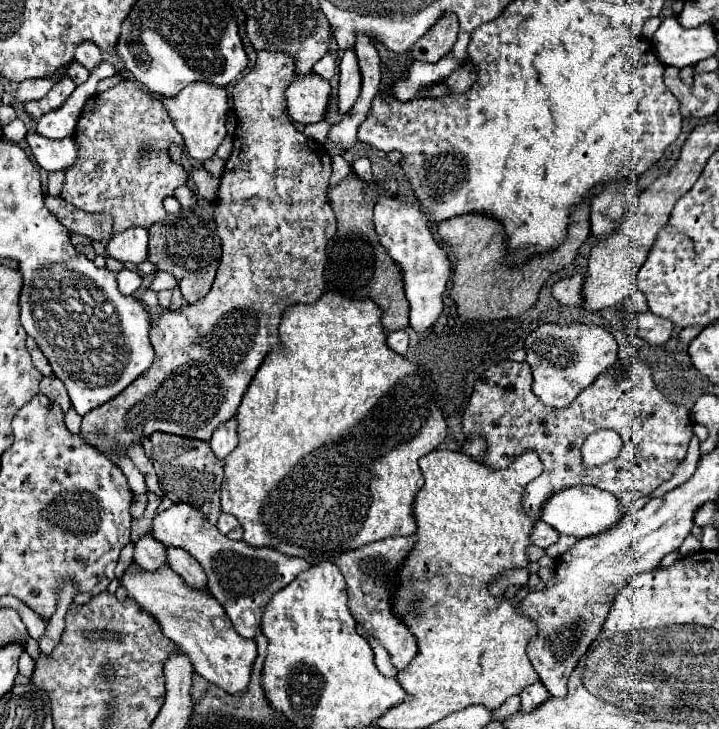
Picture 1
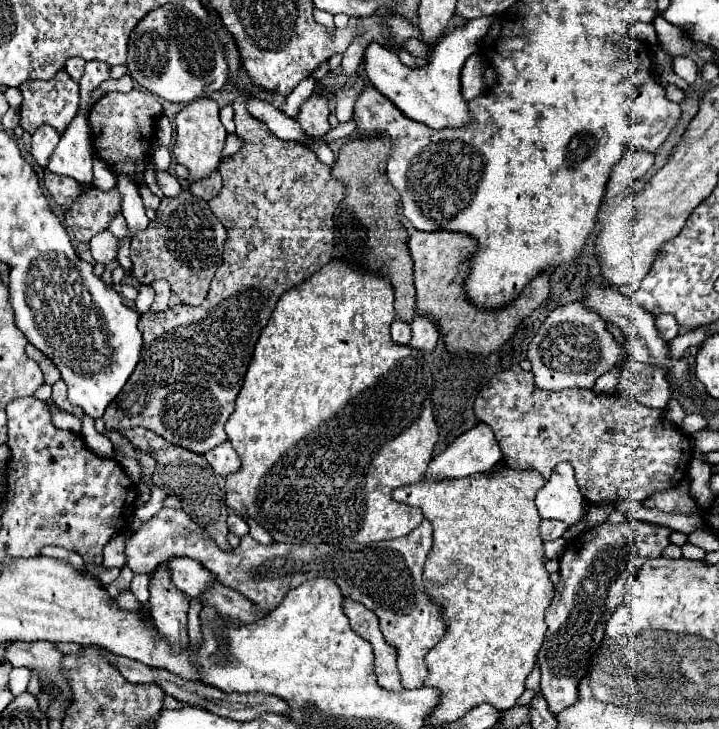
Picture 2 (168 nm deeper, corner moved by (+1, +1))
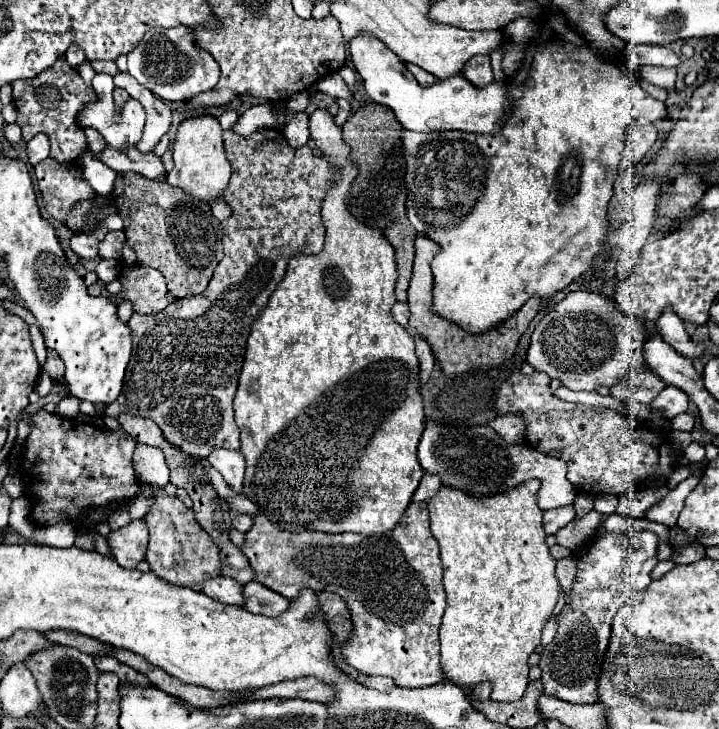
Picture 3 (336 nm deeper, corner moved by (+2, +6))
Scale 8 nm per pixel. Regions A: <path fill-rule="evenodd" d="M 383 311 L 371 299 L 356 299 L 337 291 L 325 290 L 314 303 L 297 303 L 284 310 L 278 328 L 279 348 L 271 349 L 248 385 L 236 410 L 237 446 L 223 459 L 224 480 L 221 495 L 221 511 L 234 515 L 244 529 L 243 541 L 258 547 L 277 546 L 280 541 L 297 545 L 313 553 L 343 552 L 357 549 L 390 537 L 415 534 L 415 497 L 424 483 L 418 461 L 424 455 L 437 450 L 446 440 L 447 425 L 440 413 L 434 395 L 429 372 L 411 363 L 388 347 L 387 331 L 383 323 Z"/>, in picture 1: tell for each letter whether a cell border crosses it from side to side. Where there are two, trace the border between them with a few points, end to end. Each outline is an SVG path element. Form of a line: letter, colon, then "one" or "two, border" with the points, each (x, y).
A: one

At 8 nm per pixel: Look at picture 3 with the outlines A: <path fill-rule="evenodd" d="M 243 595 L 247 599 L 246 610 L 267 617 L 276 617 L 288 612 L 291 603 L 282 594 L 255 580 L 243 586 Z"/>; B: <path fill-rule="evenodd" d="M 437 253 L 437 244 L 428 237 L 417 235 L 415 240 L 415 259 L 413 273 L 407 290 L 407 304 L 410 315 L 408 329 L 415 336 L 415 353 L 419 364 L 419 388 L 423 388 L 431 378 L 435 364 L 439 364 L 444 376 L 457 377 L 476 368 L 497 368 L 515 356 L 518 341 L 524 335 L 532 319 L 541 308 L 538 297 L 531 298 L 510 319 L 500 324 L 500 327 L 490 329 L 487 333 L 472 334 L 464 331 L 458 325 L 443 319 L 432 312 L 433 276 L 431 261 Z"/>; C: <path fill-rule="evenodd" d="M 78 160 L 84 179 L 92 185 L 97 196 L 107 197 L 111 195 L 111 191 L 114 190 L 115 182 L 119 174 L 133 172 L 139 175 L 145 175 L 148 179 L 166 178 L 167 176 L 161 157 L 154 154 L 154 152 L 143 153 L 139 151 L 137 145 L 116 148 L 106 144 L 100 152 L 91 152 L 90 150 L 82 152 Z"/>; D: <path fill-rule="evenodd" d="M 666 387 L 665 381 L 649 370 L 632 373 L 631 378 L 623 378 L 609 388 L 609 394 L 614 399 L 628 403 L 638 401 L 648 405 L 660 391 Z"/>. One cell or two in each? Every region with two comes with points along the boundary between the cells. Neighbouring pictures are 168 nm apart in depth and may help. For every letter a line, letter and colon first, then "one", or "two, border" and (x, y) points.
A: one
B: two, border (415, 336), (418, 335), (426, 341), (437, 363)
C: two, border (93, 152), (92, 156), (94, 158), (119, 173)
D: one

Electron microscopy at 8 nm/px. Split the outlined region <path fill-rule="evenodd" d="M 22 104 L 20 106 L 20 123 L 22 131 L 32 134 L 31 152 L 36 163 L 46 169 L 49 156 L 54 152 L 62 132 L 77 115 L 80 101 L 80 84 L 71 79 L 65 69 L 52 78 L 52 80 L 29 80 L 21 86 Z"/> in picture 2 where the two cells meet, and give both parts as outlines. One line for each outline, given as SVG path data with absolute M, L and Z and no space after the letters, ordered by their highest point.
M65 69L52 78L52 80L29 80L21 86L22 104L20 106L20 123L22 131L35 133L35 130L43 124L50 124L54 129L62 133L66 130L68 124L74 120L77 115L80 101L80 84L71 79Z
M43 124L32 133L31 152L36 163L43 169L46 169L49 156L54 152L62 133L54 129L50 124Z

